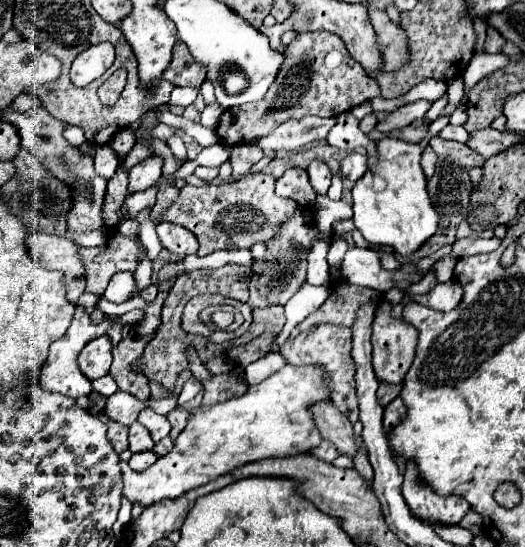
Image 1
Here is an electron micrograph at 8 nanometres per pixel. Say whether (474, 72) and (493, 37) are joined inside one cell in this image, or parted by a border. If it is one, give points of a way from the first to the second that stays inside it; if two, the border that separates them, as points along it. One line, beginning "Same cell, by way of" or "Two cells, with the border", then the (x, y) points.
Two cells, with the border (483, 52), (494, 55), (505, 51)

